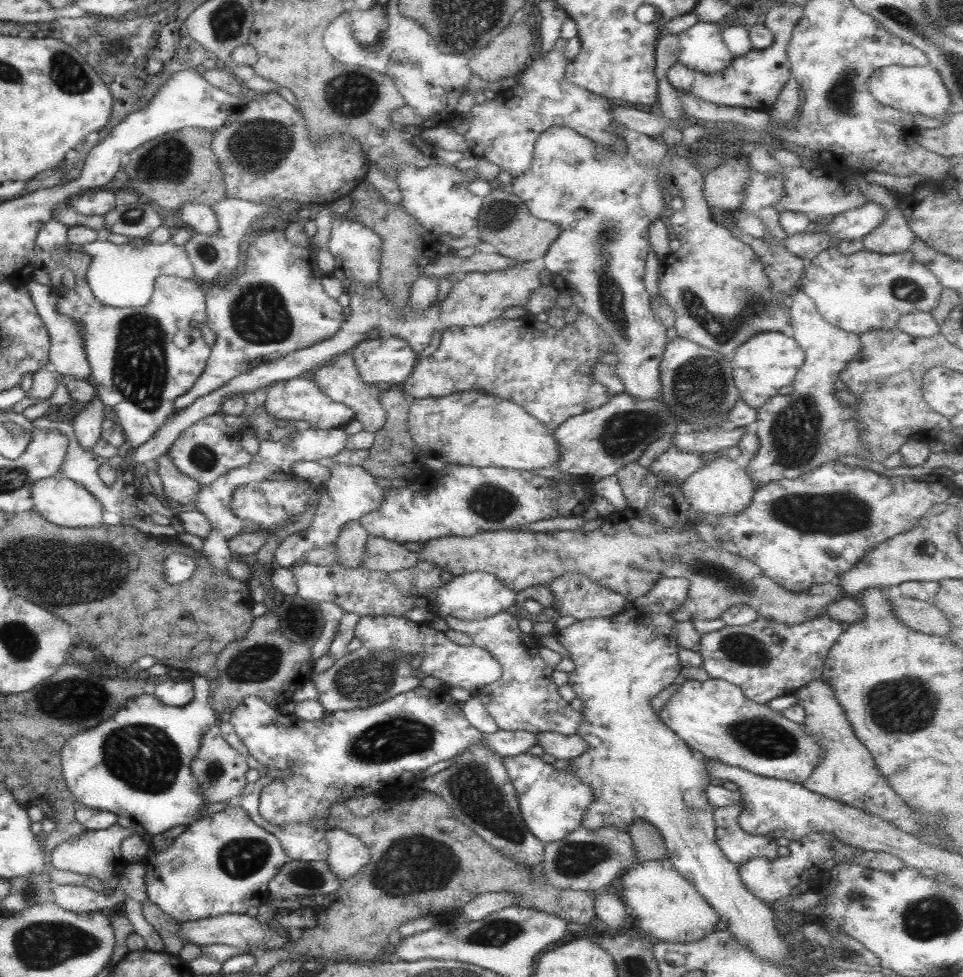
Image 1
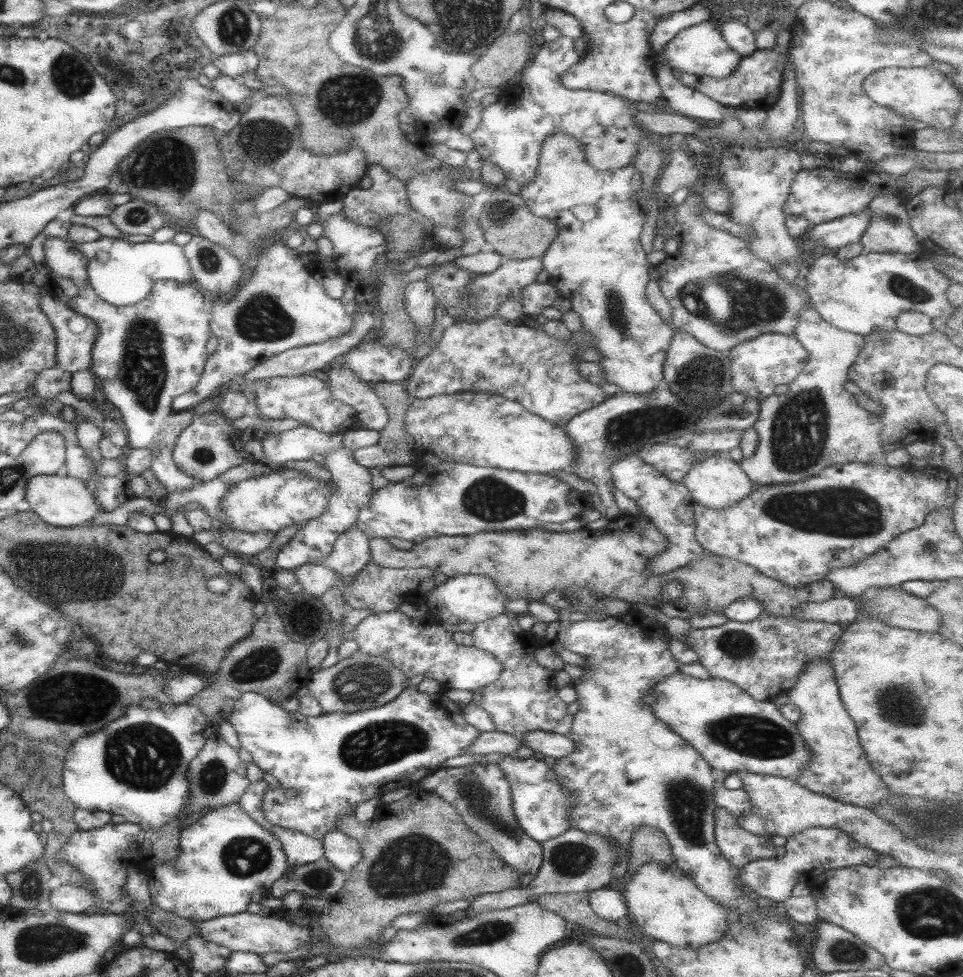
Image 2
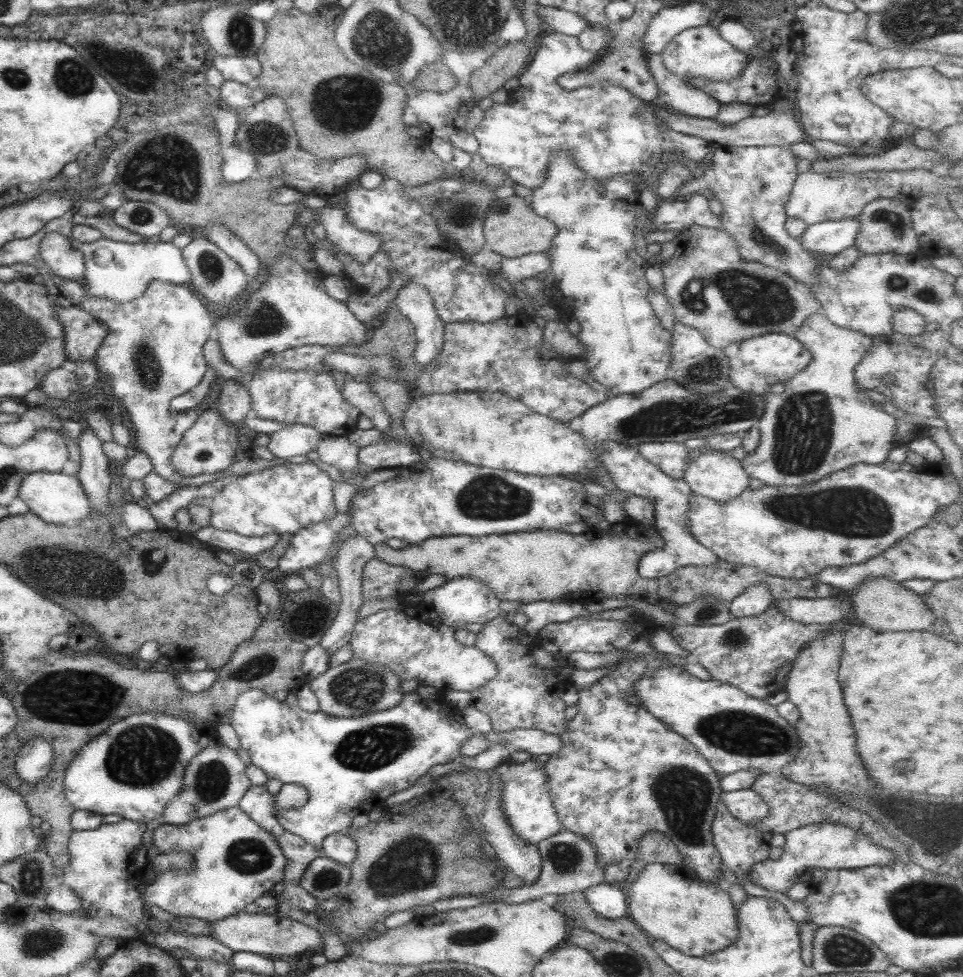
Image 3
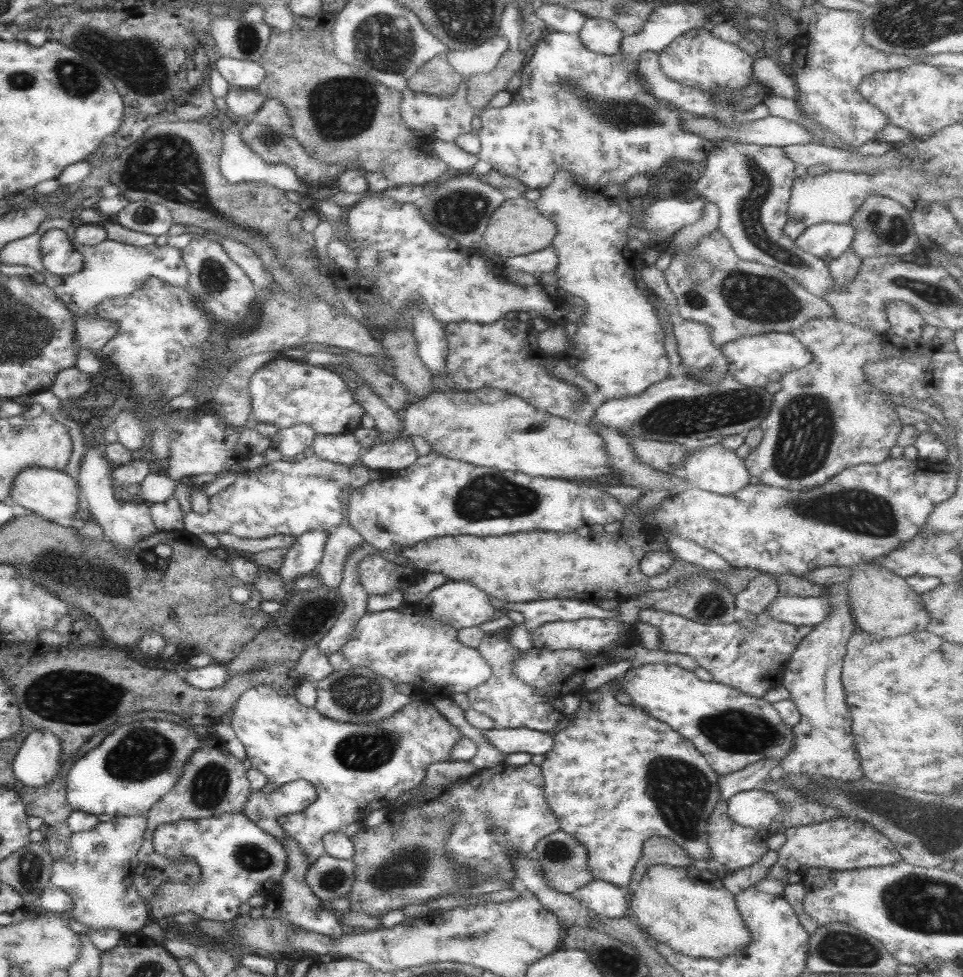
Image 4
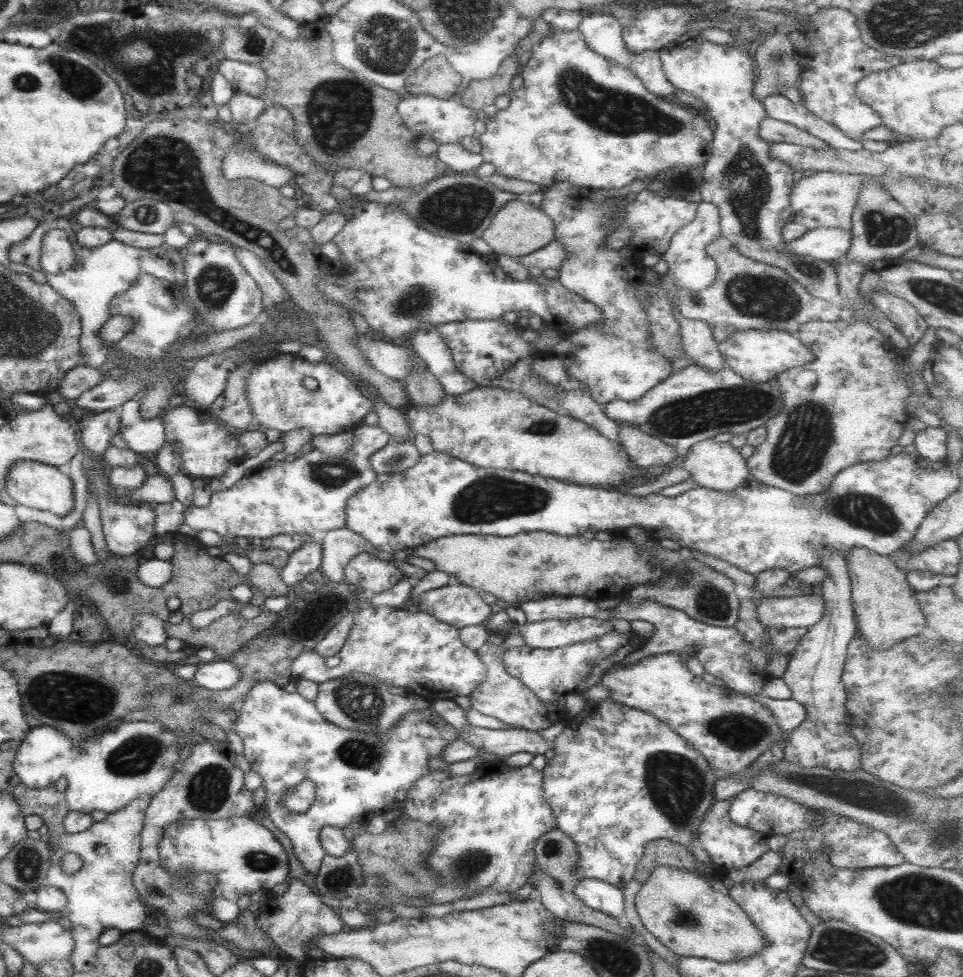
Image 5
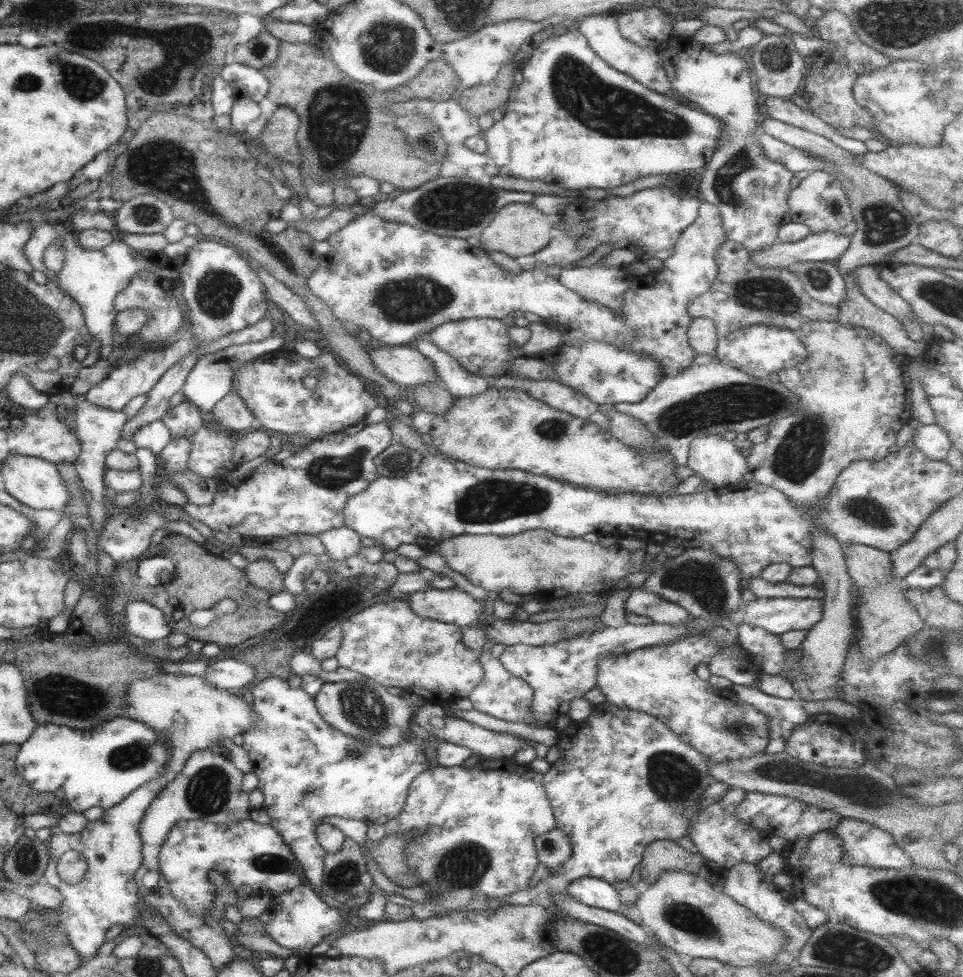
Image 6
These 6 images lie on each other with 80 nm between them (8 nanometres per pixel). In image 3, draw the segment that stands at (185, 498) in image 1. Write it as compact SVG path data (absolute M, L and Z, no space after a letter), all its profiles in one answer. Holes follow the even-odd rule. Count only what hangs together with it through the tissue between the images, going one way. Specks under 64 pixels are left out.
M56 232L44 234L40 240L38 251L41 258L42 271L51 272L63 280L83 280L84 256L78 251L69 237ZM152 282L145 290L127 302L103 301L97 297L87 298L77 307L94 316L108 328L105 338L101 341L97 352L92 356L96 369L109 378L111 392L125 408L131 422L131 434L134 448L150 458L151 472L172 483L183 483L186 478L173 472L170 454L182 434L195 421L199 409L190 409L183 413L171 414L169 403L176 396L191 390L205 374L206 362L202 355L202 344L213 335L213 318L187 285Z

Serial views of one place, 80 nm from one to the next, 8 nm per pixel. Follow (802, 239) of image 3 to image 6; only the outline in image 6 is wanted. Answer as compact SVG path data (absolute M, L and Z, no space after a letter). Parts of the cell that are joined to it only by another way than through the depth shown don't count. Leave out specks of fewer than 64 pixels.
M809 233L797 242L775 241L762 251L749 254L750 261L759 269L787 269L799 262L834 263L849 241L847 234Z

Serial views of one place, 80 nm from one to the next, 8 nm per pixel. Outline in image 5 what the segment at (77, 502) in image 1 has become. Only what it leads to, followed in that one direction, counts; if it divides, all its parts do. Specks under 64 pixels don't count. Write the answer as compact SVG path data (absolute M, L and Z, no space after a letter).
M32 460L15 461L9 465L4 477L2 488L7 492L7 496L16 502L15 504L52 512L60 517L71 510L72 483L66 471L62 471L56 466Z

